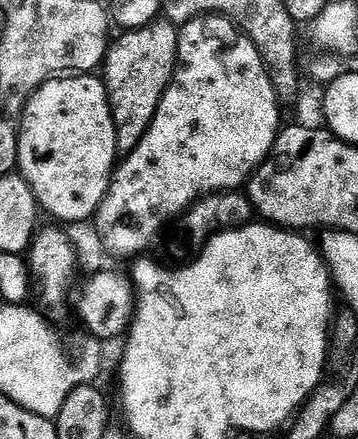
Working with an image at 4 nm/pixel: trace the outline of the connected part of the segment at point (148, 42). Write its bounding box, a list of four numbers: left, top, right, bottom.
[101,17,179,153]

